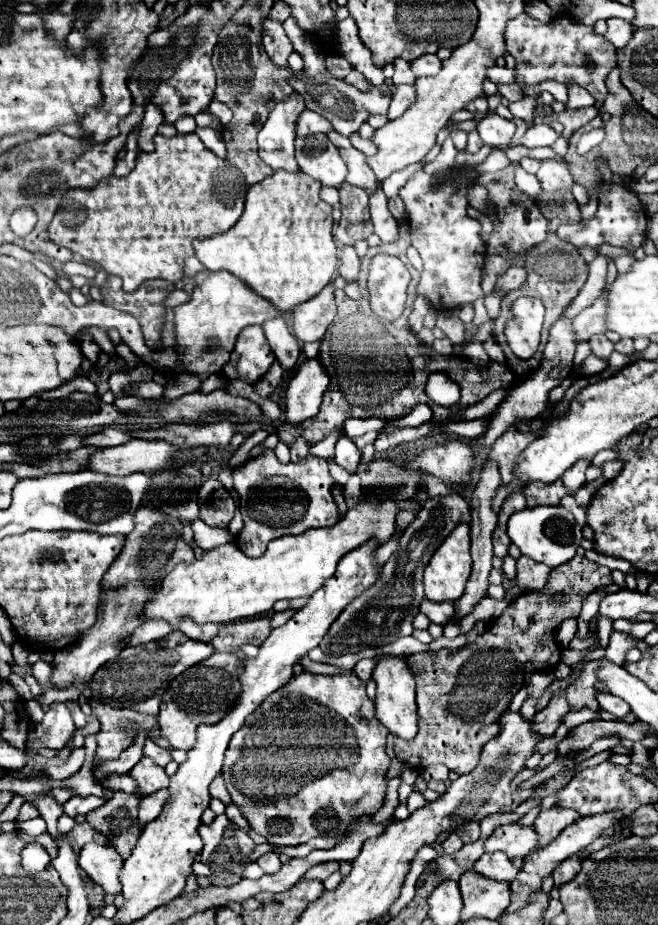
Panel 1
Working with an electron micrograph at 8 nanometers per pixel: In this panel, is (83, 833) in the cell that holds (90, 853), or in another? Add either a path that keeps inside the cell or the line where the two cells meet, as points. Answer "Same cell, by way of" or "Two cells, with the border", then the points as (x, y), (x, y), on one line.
Two cells, with the border (78, 851), (86, 843), (89, 842), (96, 842), (99, 844), (108, 845)

